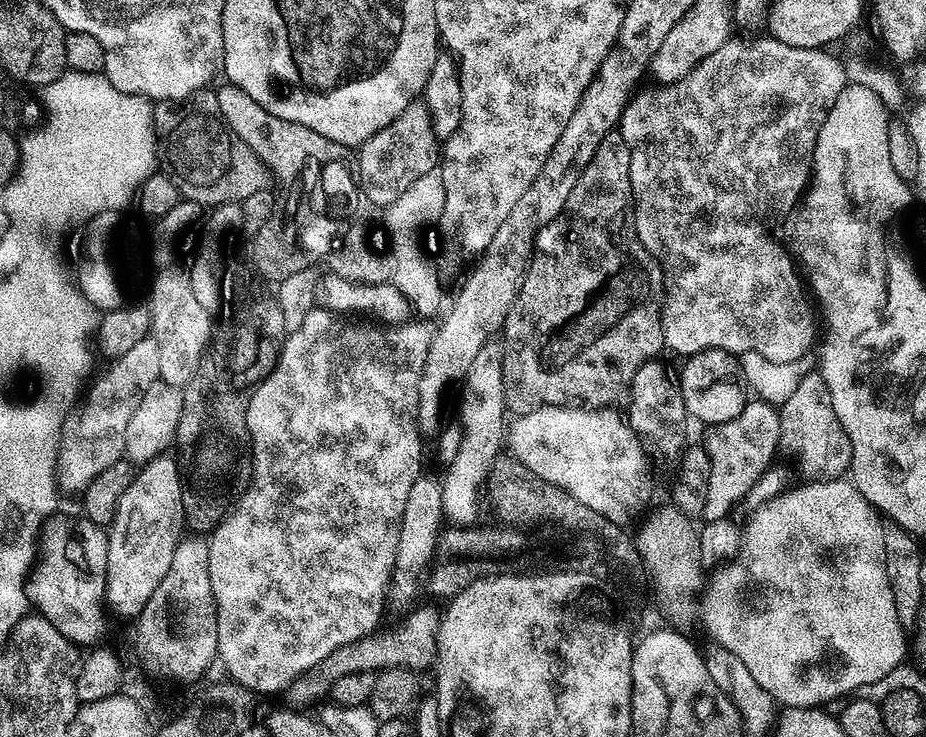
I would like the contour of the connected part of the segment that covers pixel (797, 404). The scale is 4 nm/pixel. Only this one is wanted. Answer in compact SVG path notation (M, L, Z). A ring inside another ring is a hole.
M819 371L807 372L798 390L778 408L780 414L780 448L788 456L796 456L803 479L808 482L841 479L851 469L852 447L846 430L834 414L830 390Z

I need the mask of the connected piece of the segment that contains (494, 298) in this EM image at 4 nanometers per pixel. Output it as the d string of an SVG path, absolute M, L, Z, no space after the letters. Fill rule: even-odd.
M564 136L564 140L558 140L555 146L550 150L546 162L542 162L542 170L538 170L538 178L518 198L514 210L506 214L502 224L496 227L491 238L483 245L480 261L476 264L476 269L464 280L464 285L460 288L460 293L456 296L456 305L452 309L447 309L443 317L444 329L437 331L432 337L428 347L429 358L451 358L454 354L462 354L465 361L471 362L483 348L489 343L492 335L499 333L502 328L501 322L508 317L510 306L516 300L516 295L520 289L520 283L524 281L524 276L528 272L528 266L532 263L532 253L536 247L536 235L552 221L559 212L566 206L566 198L570 198L570 190L574 190L574 182L578 182L581 170L590 162L591 151L588 151L590 142L584 139L584 136Z

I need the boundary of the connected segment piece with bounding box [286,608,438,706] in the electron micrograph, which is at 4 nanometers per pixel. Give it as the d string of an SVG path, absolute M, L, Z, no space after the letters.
M417 608L409 615L412 617L408 622L398 625L393 632L377 630L371 636L363 636L361 640L350 642L334 650L330 655L322 657L310 678L297 679L296 683L287 689L286 697L288 696L289 700L287 703L292 706L310 703L316 696L316 688L324 694L331 693L334 682L338 682L338 678L346 678L346 674L358 674L359 672L379 674L385 668L417 669L417 664L423 660L427 648L429 651L432 633L438 624L437 613L434 613L432 608Z

